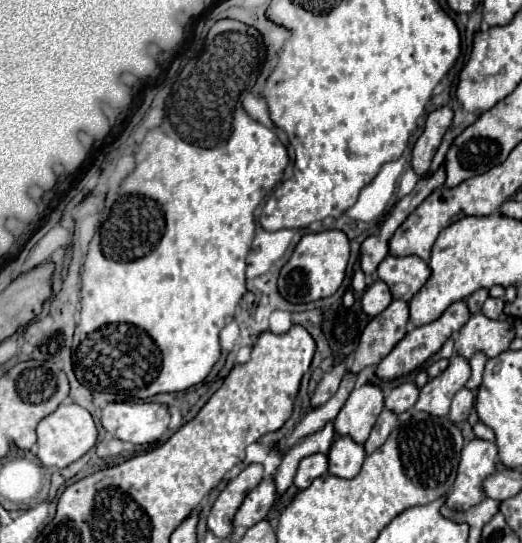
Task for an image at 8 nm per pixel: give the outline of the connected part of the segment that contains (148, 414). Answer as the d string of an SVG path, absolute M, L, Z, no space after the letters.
M112 402L100 418L106 432L132 444L158 442L170 424L166 404L158 402Z

